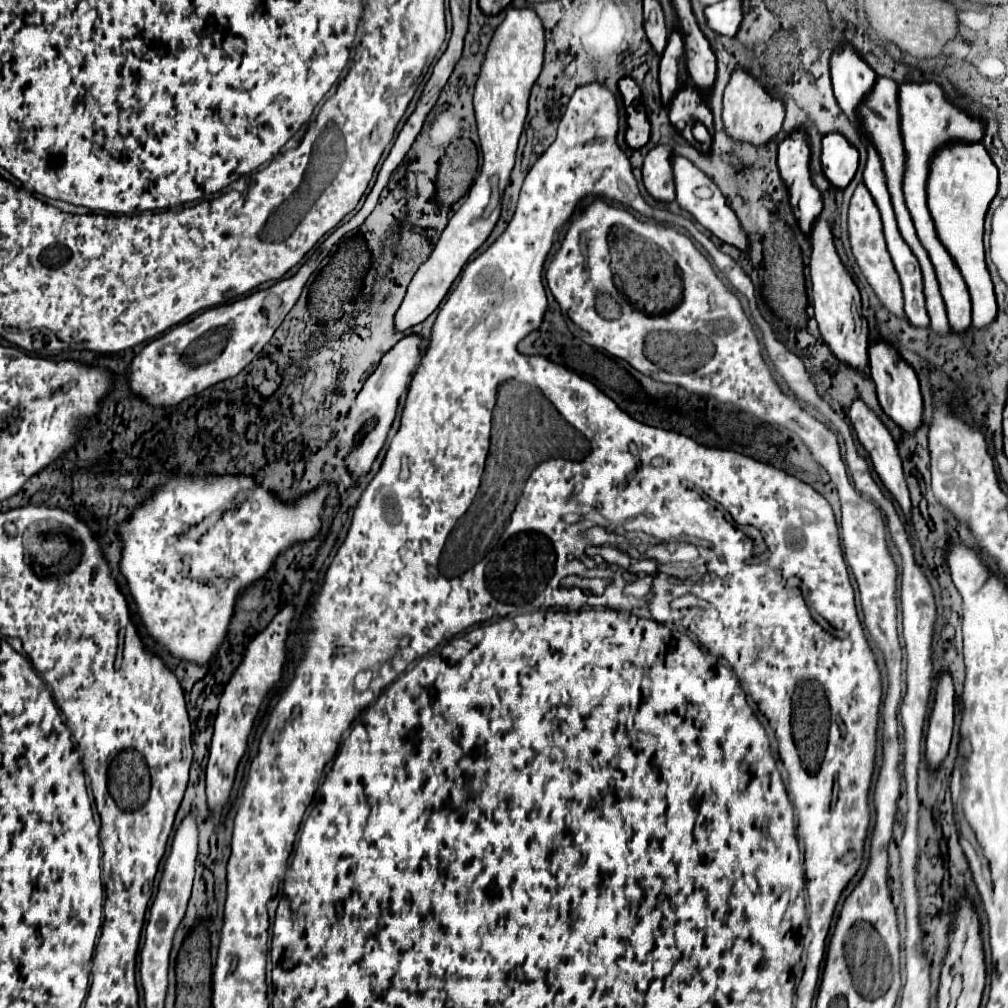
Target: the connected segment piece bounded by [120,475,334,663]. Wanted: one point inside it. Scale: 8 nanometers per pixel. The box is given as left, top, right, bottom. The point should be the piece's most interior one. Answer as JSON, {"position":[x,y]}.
{"position":[185,590]}

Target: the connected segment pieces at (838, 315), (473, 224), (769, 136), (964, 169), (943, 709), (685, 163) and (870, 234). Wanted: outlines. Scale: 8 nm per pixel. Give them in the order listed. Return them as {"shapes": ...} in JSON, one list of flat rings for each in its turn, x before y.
{"shapes":[[[818,217,812,225,812,231,808,235,810,241,810,277,812,277,812,297,814,297,814,309,816,309,816,321,820,327,820,333,832,353,842,361,854,367,856,371,864,371,868,367,868,341,862,339,856,333,856,323,854,323,854,309,860,307,860,293,842,265,836,245,834,245,834,235,832,227,824,217]],[[508,9,506,19,500,23,490,41,474,91,474,109,476,109,476,123,482,147,480,173,468,191,468,199,452,215,434,251,420,265,412,283,408,285,408,293,394,317,396,333,402,333,422,323,432,311,436,311,436,307,446,297,450,285,472,257,472,253,492,233,500,217,498,197,502,197,504,187,510,181,518,139,528,111,530,89,542,71,542,61,544,61,544,25,540,17,532,9]],[[734,69,732,77,724,91,724,129,732,139,738,141,750,141,754,145,764,145,774,139,774,135,780,131,784,121,784,103,782,99,772,97,752,75,750,71]],[[982,141,976,143,948,143,930,159,926,181,926,203,936,225,938,239,956,261,970,297,972,297,972,327,982,329,996,317,996,297,992,279,984,261,984,217,990,201,998,191,998,169,986,153]],[[942,673,926,735,926,761,930,769,936,769,948,755,952,725,954,725,954,687,950,675]],[[676,155,672,159,672,167,674,167,674,183,676,183,676,201,680,203,682,209,686,209,688,213,694,215,694,219,704,227,708,229,712,235,716,235,722,243,728,243,728,245,734,245,736,249,740,251,748,251,750,243,748,243,748,237,736,217,736,213,728,207,726,203,726,197,720,193,718,185,706,177,692,161,688,161,686,157,680,157]],[[860,183,856,187,856,191,852,195,852,201,850,201,850,209,848,209,848,233,850,233,850,245,852,245,852,253,856,257,856,263,862,269,864,277,868,279,868,283,872,285,874,293,886,305,888,311,892,311,898,317,904,317,904,299,902,299,900,279,898,279,898,273,896,273,896,269,892,265,892,259,888,255,888,249,886,249,886,241,884,241,884,233,882,233,882,221,880,221,878,207,872,201,870,191,866,191,864,183]]]}

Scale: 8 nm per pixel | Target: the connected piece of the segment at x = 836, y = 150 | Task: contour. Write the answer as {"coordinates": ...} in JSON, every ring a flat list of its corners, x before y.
{"coordinates":[[828,133,822,139,822,169,826,179,838,189,848,187,858,169,858,149,840,133]]}

